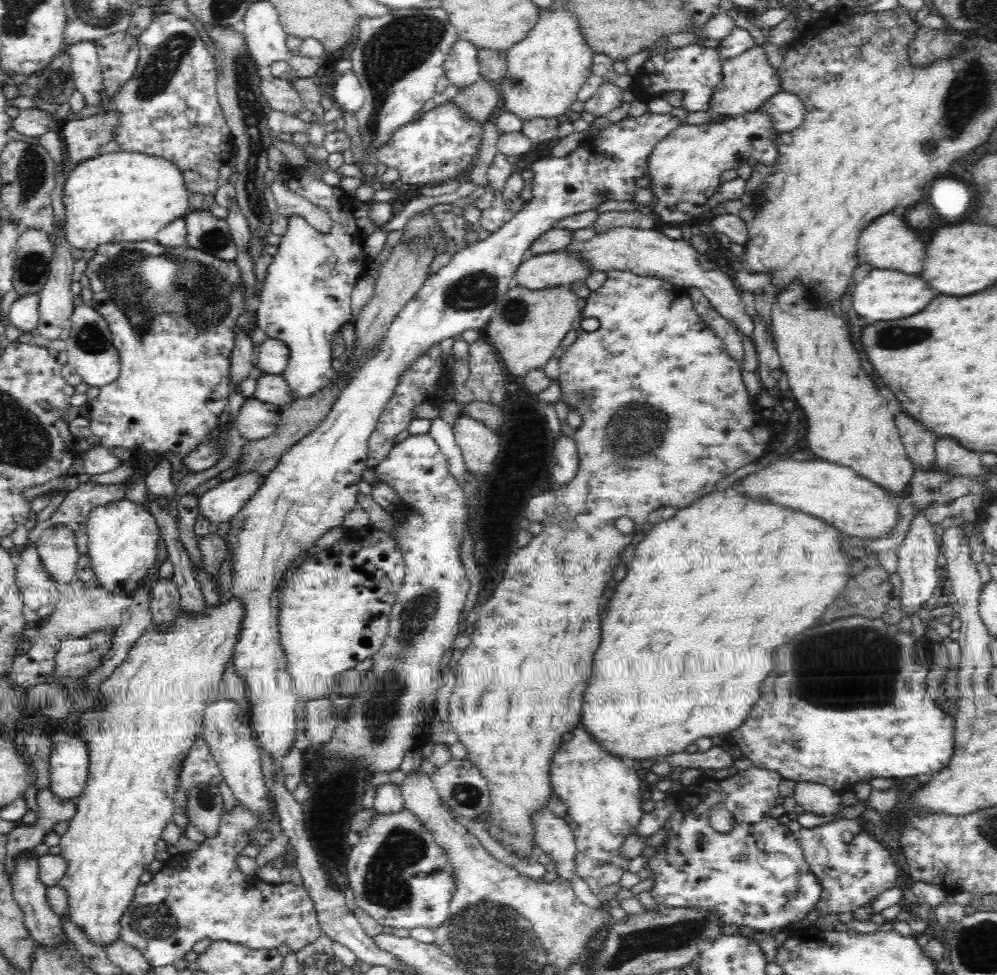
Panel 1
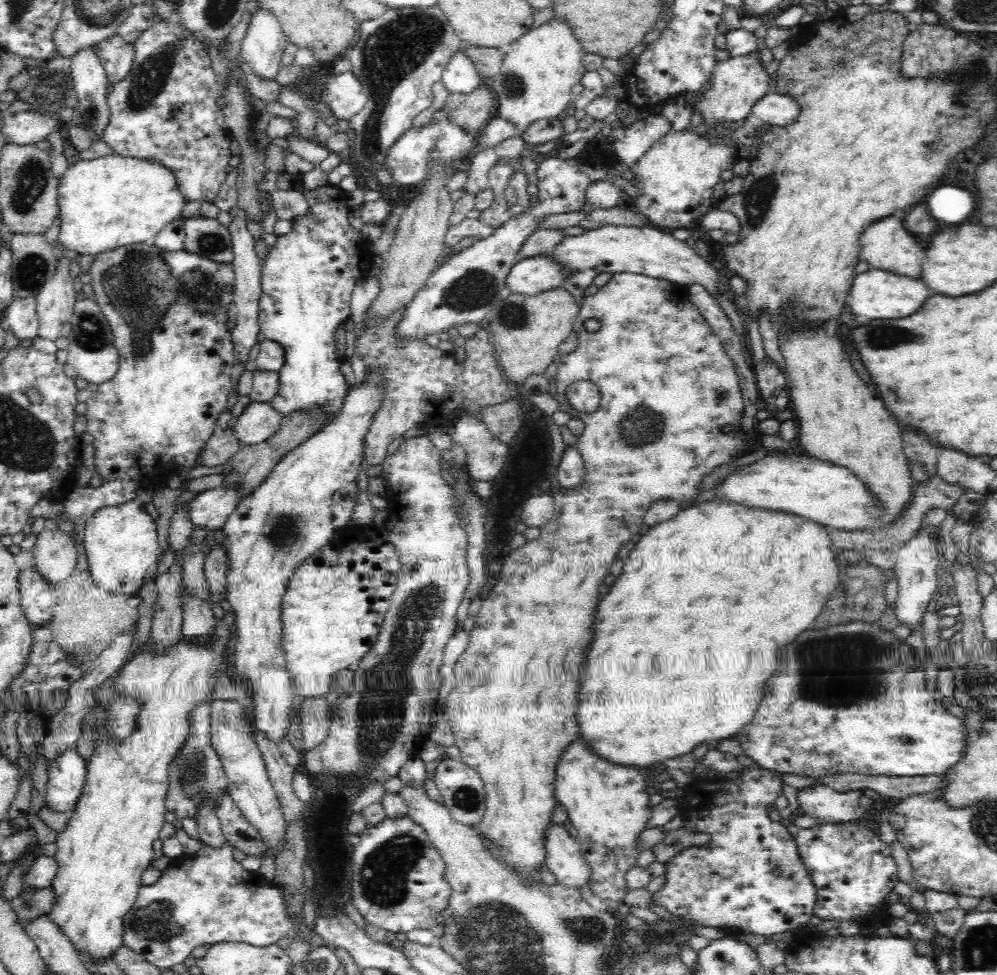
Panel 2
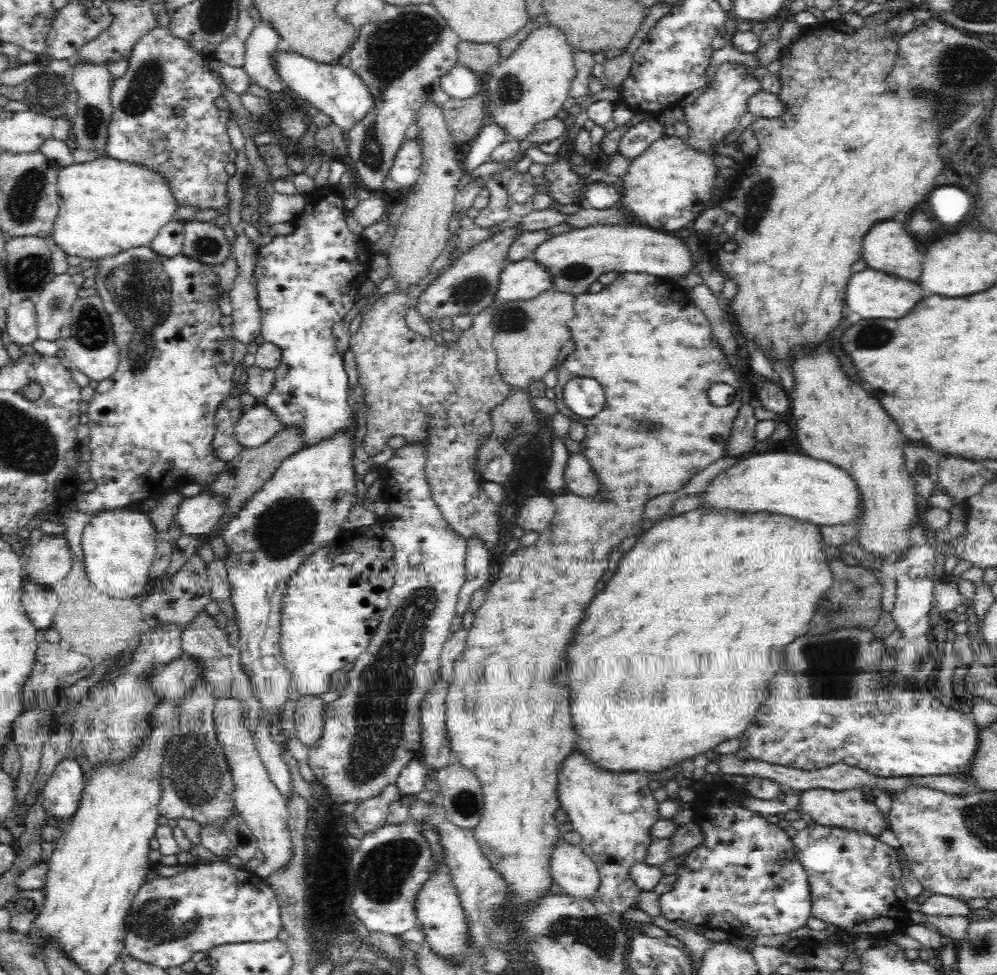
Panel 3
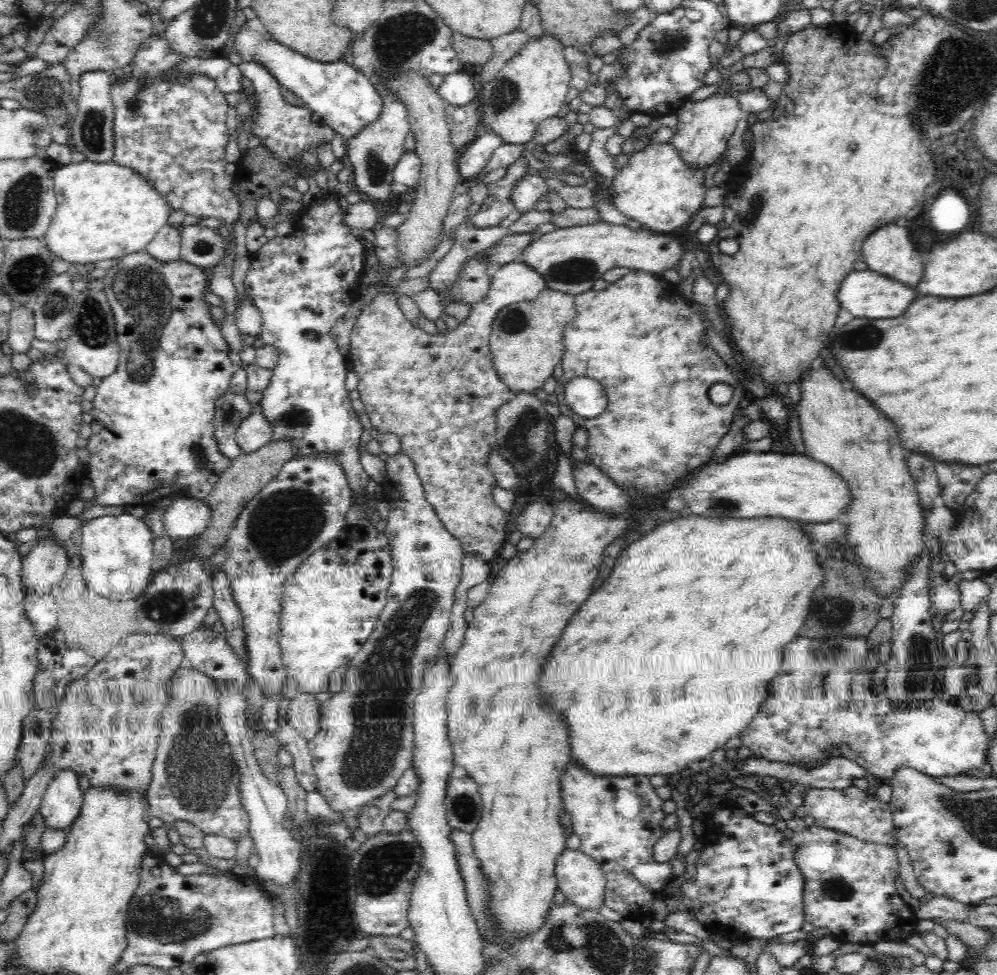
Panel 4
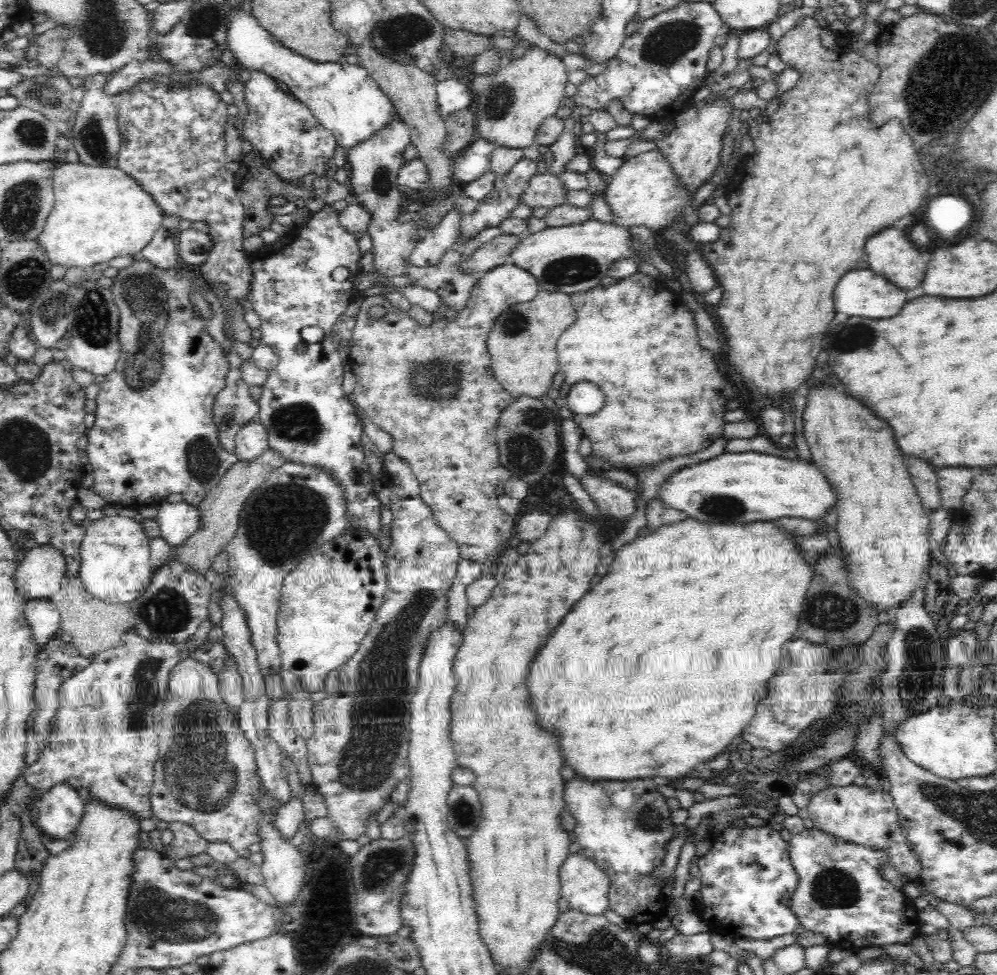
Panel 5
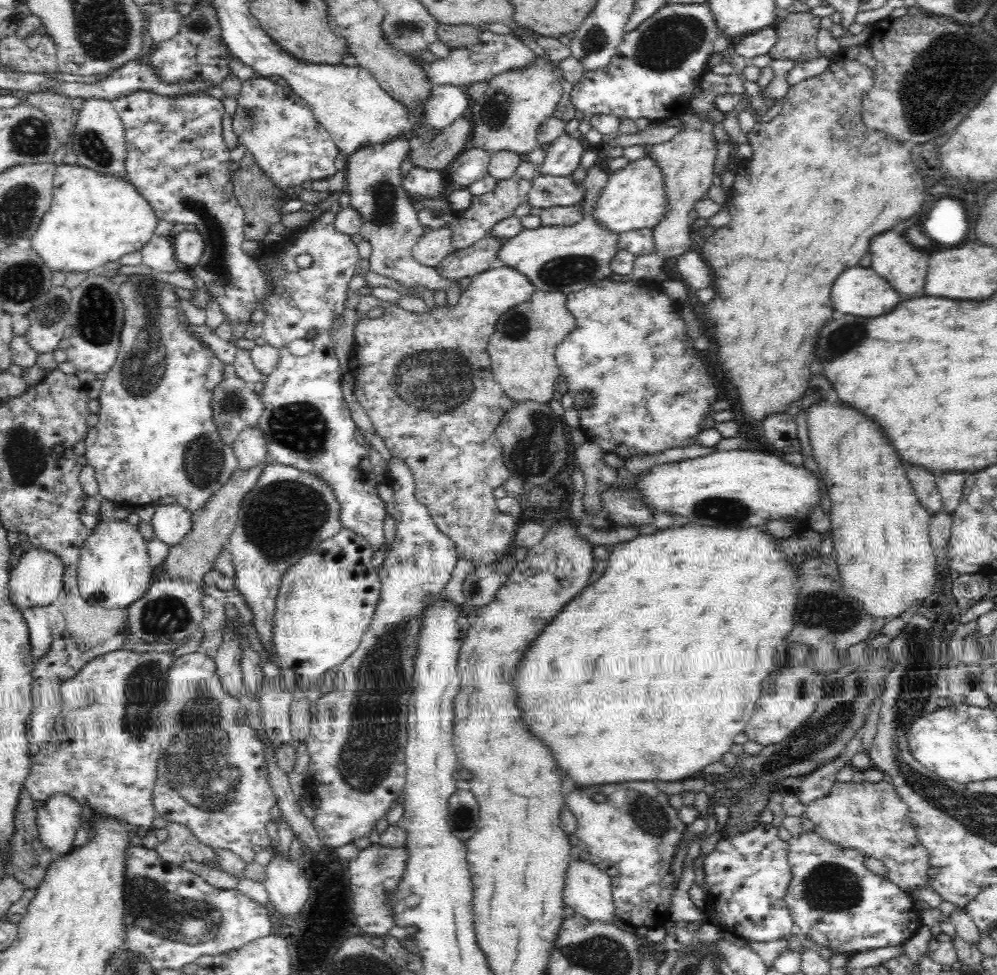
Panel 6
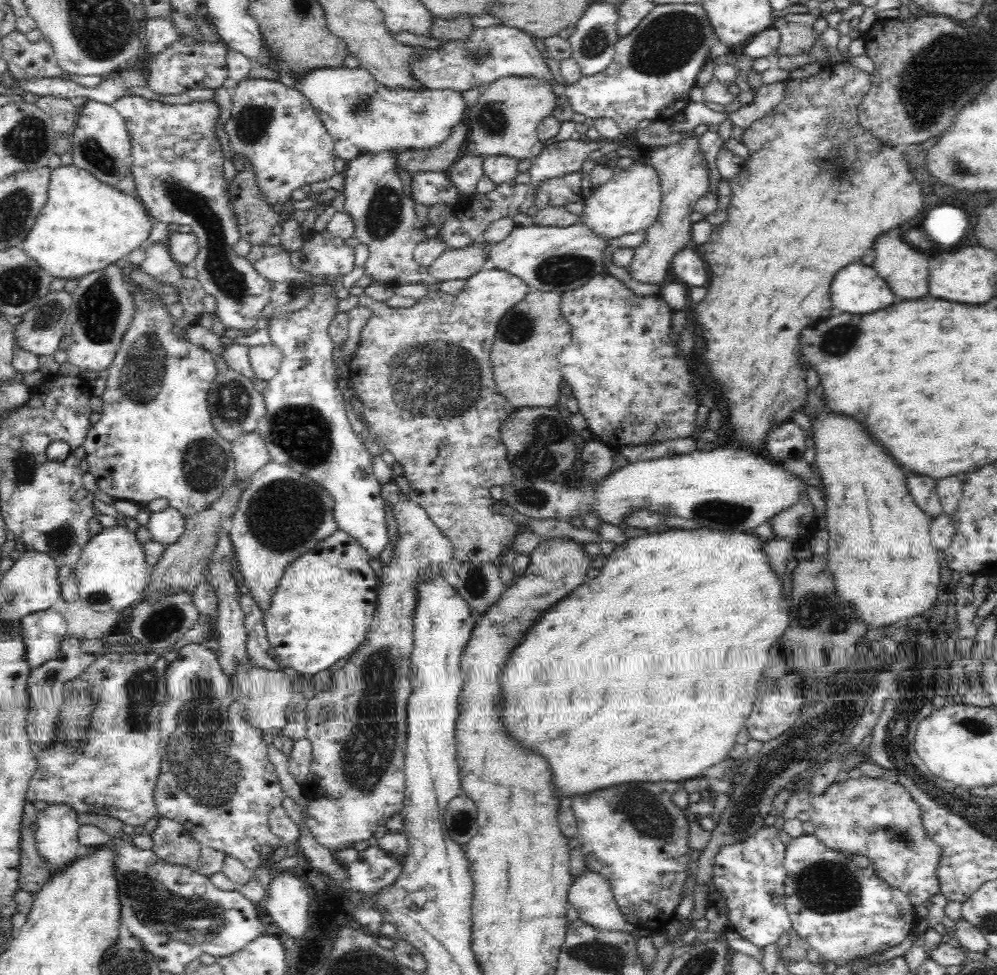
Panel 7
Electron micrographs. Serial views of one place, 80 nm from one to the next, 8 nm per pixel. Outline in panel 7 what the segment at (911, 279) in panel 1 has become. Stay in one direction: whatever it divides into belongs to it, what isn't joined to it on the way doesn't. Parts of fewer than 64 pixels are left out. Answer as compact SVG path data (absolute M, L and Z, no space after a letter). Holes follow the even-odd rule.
M848 264L842 270L838 270L830 284L830 300L832 308L848 314L866 314L882 310L894 302L887 282L884 282L884 279L866 264Z

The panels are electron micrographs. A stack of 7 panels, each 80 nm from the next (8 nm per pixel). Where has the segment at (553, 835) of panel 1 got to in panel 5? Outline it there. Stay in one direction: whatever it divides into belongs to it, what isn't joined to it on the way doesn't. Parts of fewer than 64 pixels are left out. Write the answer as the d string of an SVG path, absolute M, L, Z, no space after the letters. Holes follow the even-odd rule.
M574 853L560 870L560 894L572 910L588 916L603 915L610 908L608 876L590 859Z

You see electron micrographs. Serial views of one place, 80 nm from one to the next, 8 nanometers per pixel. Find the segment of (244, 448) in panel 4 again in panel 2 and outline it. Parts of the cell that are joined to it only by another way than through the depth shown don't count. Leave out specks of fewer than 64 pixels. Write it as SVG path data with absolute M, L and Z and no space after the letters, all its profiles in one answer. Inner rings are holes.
M250 402L241 412L233 428L243 445L254 445L268 440L280 430L283 417L269 403Z

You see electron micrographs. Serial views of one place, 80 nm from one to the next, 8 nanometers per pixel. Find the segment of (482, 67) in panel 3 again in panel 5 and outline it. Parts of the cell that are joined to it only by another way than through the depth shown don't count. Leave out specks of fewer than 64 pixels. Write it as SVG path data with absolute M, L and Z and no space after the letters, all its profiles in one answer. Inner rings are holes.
M444 27L443 43L454 57L467 57L483 51L489 45L489 37L464 29Z

